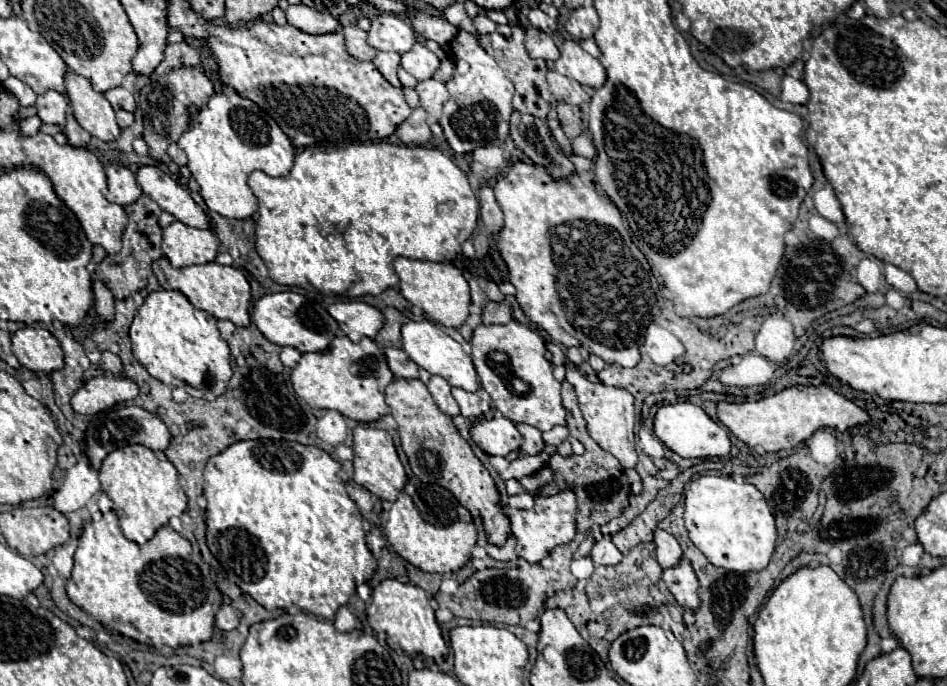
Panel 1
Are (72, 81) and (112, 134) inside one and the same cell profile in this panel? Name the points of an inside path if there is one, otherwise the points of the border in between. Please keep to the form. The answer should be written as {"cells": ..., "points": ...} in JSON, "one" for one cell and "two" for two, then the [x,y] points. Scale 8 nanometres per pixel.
{"cells":"one","points":[[108,136]]}

